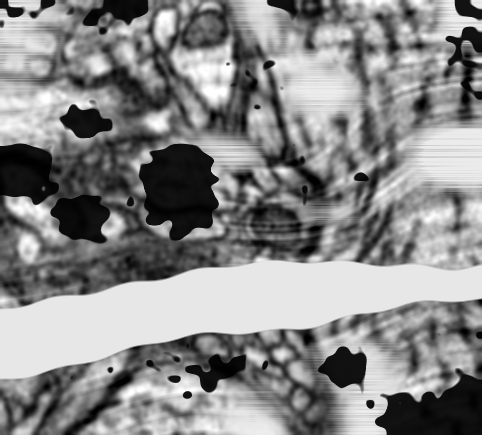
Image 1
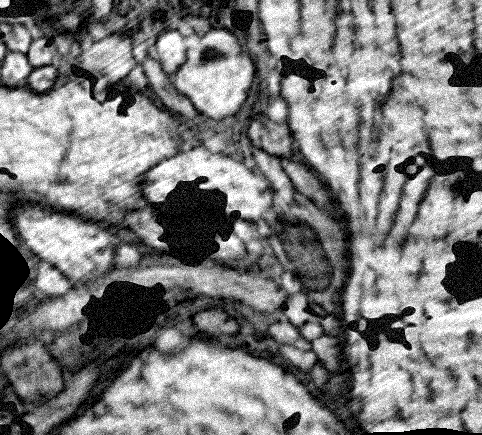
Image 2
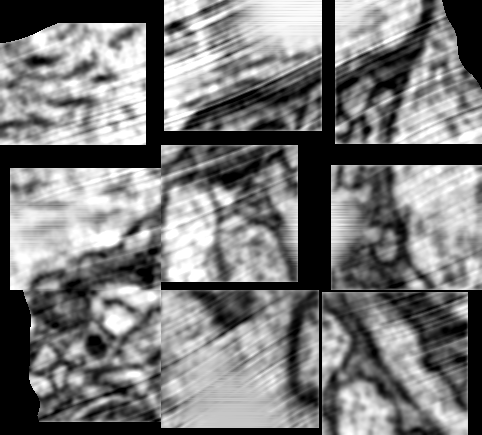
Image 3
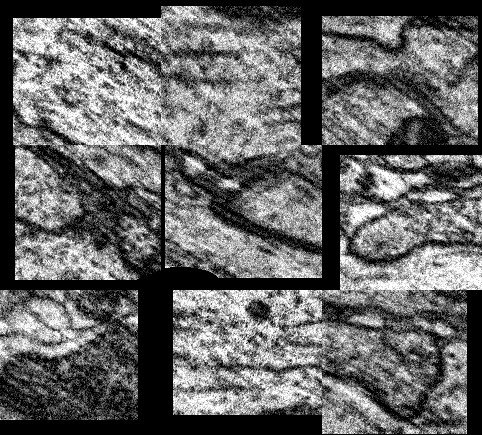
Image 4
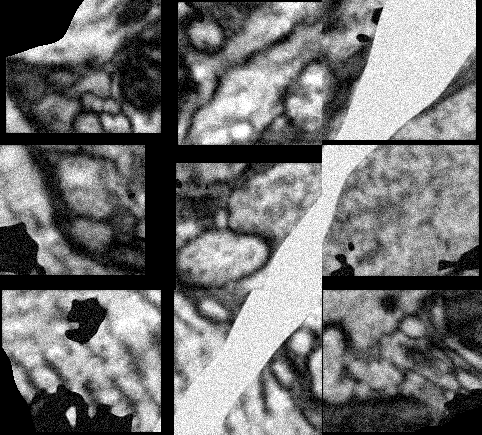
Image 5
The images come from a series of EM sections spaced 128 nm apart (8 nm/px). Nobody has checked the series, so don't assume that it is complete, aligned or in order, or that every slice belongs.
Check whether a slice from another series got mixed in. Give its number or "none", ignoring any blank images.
4

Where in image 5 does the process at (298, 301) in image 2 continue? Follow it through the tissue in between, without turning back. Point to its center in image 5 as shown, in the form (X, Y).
(117, 124)

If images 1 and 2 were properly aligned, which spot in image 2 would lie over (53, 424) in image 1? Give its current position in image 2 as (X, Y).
(53, 403)

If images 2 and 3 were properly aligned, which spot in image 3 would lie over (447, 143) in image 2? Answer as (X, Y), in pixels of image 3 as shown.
(99, 67)

